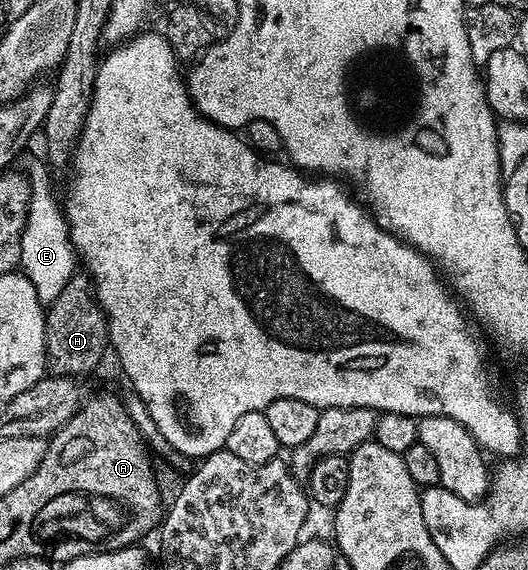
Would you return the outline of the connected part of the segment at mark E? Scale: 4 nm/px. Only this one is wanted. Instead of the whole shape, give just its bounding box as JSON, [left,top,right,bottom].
[20,186,79,304]

